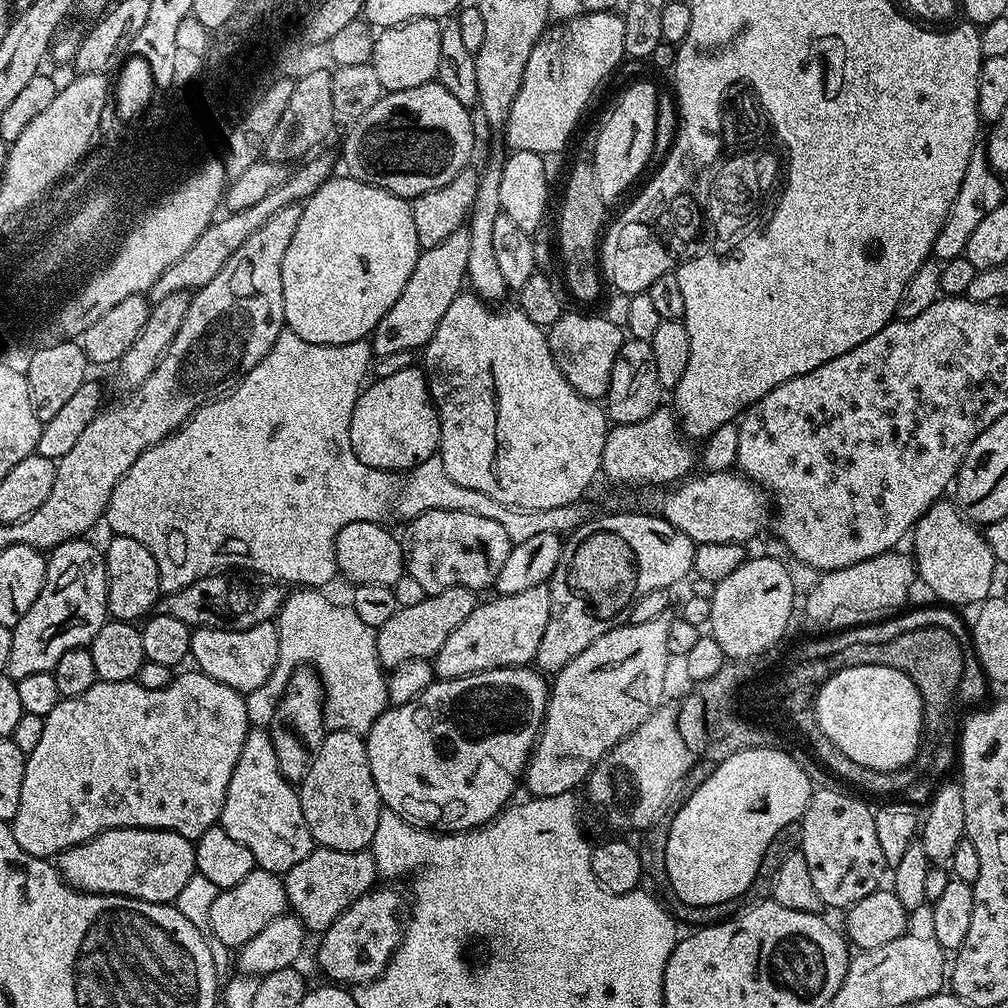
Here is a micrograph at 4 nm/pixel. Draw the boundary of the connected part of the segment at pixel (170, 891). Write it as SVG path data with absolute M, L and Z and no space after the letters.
M111 828L98 833L94 839L68 848L58 857L60 877L80 892L103 896L129 896L155 904L172 904L196 870L196 845L182 834L157 828Z

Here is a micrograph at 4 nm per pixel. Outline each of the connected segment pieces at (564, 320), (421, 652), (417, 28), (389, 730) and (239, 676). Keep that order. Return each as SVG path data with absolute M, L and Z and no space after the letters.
M566 310L547 329L548 345L552 351L554 362L558 362L558 370L587 400L603 401L608 395L610 386L610 370L614 370L614 358L618 358L618 350L626 339L625 329L614 326L602 314L587 316L584 312Z
M454 586L441 592L425 595L422 602L405 608L397 607L394 618L390 618L381 628L376 629L378 642L378 658L380 667L391 670L402 666L402 662L410 662L410 658L432 660L442 650L442 642L470 618L478 603L477 589L466 586Z
M418 18L383 29L377 35L370 63L374 66L374 74L378 74L378 82L382 82L385 93L410 90L414 86L431 84L436 80L438 50L442 50L440 25L439 19Z
M535 667L495 668L453 680L437 679L429 688L422 690L422 694L418 694L418 698L405 704L389 706L376 719L374 726L366 734L370 774L374 774L374 786L378 786L381 805L387 811L396 812L421 826L427 826L433 830L443 830L448 834L482 828L485 824L495 820L505 808L509 807L510 801L513 799L511 796L516 792L516 783L518 785L521 783L527 769L528 757L532 755L532 750L536 747L536 737L539 736L540 727L544 724L544 715L548 709L549 691L550 684L545 673Z
M275 623L234 626L230 630L198 628L192 633L190 660L199 671L205 672L214 682L230 686L236 692L247 694L265 687L274 674L278 662L278 630Z

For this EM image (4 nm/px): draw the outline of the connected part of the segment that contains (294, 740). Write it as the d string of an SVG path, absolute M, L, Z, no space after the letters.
M298 666L292 671L272 713L270 735L274 742L274 754L278 757L278 770L293 786L299 785L306 778L310 762L314 762L326 735L324 683L320 681L320 675L315 668Z

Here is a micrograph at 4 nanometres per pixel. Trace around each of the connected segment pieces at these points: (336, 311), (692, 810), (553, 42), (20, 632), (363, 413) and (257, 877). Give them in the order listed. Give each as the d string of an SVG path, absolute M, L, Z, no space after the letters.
M347 174L339 176L327 180L309 200L303 201L298 230L294 230L286 258L282 258L286 328L306 342L316 344L346 344L371 337L378 322L382 322L382 314L406 290L406 281L422 251L414 230L412 205L405 197Z
M777 746L743 748L719 761L716 771L693 793L683 797L676 817L668 824L664 869L672 894L695 908L732 904L743 897L758 874L766 848L778 830L799 821L814 791L808 772L788 752Z
M584 12L565 24L549 27L530 50L526 74L514 106L510 106L502 135L517 152L556 152L572 136L592 91L625 59L623 15L616 12Z
M88 538L67 540L51 549L47 557L48 569L42 590L38 598L34 598L34 606L26 610L22 622L18 622L12 629L10 642L10 658L6 669L7 675L18 681L27 678L29 674L42 674L55 668L58 658L66 654L66 650L83 648L91 645L94 634L102 630L102 626L110 618L108 615L108 575L104 565L103 551L88 541Z
M413 366L373 381L361 391L350 418L350 444L354 454L370 467L399 474L437 455L440 420L423 371Z
M255 868L238 886L220 890L214 898L210 909L209 926L207 931L211 938L222 942L229 950L239 950L250 938L262 934L262 929L270 926L274 918L285 915L288 899L284 889L283 879L275 872L268 872L265 868Z

